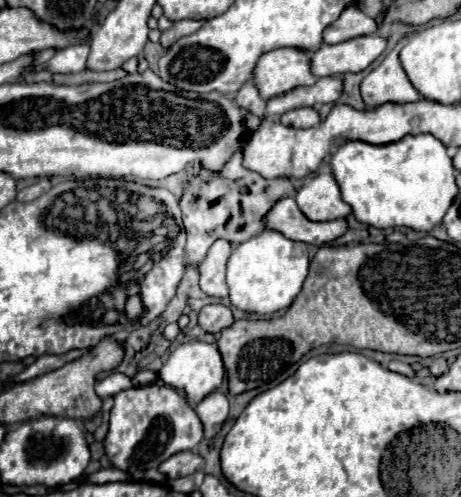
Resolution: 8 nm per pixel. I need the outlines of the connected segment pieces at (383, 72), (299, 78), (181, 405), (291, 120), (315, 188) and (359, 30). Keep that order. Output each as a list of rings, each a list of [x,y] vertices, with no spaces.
[[[405,35],[388,53],[388,57],[364,77],[360,85],[360,93],[368,109],[374,109],[384,103],[414,103],[424,99],[414,89],[414,85],[410,83],[408,75],[404,73],[400,65],[399,52],[407,43],[408,38],[409,36]]]
[[[274,49],[264,53],[252,71],[252,81],[264,101],[282,95],[294,87],[306,87],[316,81],[308,69],[310,55],[300,49]]]
[[[168,385],[128,387],[114,395],[114,407],[110,409],[108,435],[104,439],[104,451],[112,467],[134,473],[156,469],[164,459],[180,451],[192,451],[202,441],[202,425],[194,409],[188,407],[184,397]]]
[[[302,107],[302,109],[292,109],[284,113],[280,123],[286,127],[294,127],[294,129],[308,129],[308,127],[316,127],[320,123],[320,117],[316,109]]]
[[[322,171],[306,181],[296,195],[296,205],[310,221],[332,221],[350,213],[350,207],[342,201],[338,183],[330,171]]]
[[[348,7],[344,9],[344,13],[324,31],[324,41],[326,43],[340,43],[340,41],[348,41],[354,37],[362,37],[362,35],[372,35],[376,33],[378,23],[364,15],[358,7]]]

